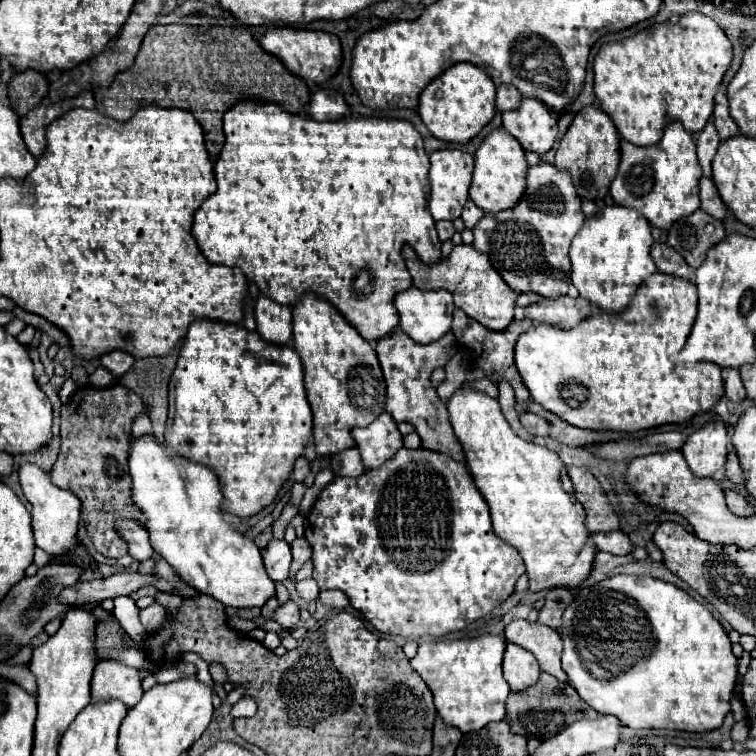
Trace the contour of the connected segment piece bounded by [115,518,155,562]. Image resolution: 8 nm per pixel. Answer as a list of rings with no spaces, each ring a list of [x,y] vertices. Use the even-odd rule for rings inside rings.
[[[115,520],[115,530],[119,532],[119,536],[127,542],[127,552],[131,558],[143,562],[147,558],[151,558],[155,552],[149,544],[149,536],[147,530],[135,522],[135,520]]]

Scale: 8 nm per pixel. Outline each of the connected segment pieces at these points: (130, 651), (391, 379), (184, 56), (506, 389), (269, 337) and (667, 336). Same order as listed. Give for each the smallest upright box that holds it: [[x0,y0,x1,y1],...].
[[95,612,145,668],[375,326,463,462],[95,24,309,156],[497,380,533,442],[255,294,291,344],[515,272,723,432]]

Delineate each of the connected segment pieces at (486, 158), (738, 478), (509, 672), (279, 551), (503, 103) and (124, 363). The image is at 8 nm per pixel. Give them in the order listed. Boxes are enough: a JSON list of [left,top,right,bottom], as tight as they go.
[[469,128,527,212],[725,452,745,484],[503,642,541,692],[265,540,291,582],[497,84,521,112],[101,350,135,378]]

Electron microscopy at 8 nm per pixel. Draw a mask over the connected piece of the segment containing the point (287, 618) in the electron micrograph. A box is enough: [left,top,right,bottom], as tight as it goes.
[273,600,299,630]

